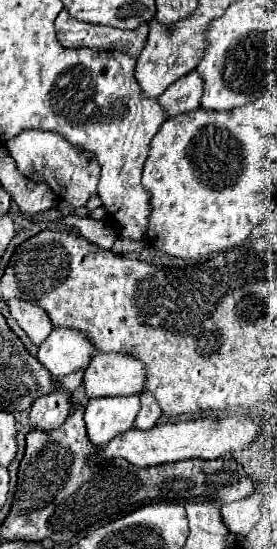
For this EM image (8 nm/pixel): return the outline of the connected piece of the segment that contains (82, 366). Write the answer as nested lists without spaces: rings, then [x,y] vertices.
[[[54,328],[48,340],[40,344],[38,360],[54,378],[58,378],[86,370],[94,356],[94,350],[94,344],[86,334],[82,334],[82,330]]]

